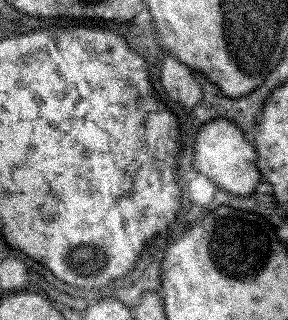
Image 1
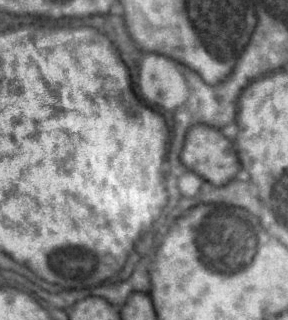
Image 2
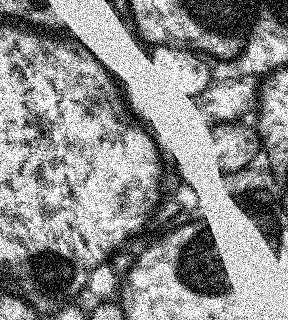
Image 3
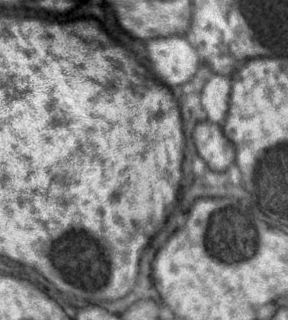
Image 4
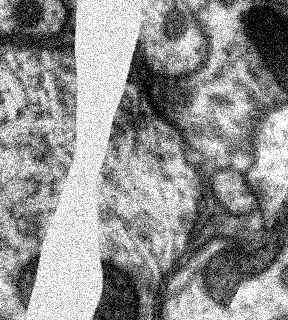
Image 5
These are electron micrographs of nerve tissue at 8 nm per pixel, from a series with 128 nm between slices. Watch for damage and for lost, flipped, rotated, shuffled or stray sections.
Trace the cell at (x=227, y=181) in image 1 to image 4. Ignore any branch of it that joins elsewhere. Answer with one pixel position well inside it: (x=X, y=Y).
(x=211, y=142)

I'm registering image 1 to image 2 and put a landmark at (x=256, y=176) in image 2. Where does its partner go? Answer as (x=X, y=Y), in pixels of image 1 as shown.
(x=272, y=186)

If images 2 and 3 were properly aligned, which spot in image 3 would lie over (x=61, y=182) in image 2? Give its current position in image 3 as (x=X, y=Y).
(x=40, y=190)

